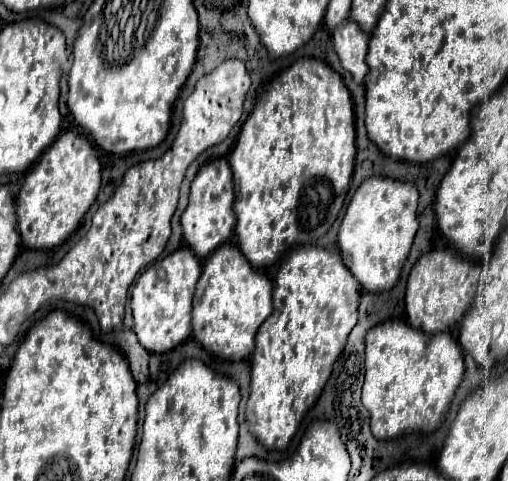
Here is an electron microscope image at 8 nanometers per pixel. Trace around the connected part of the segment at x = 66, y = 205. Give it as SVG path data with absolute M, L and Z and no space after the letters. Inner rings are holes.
M65 131L27 171L19 191L17 227L27 249L53 249L63 245L79 227L83 215L93 205L101 185L101 163L91 141L73 131Z

